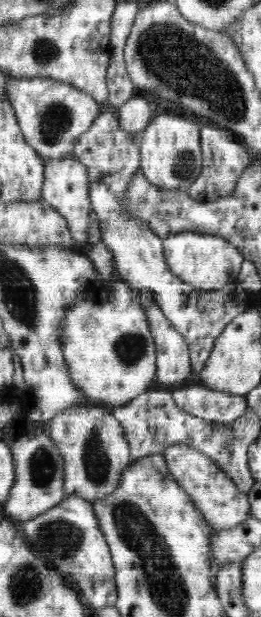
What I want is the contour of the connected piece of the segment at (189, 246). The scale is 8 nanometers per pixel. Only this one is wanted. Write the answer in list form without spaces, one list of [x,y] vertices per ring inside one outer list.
[[[184,231],[162,239],[163,253],[171,272],[196,289],[221,289],[238,279],[243,254],[224,238]]]

